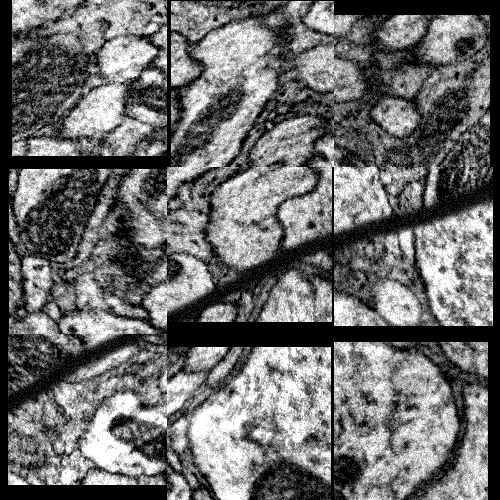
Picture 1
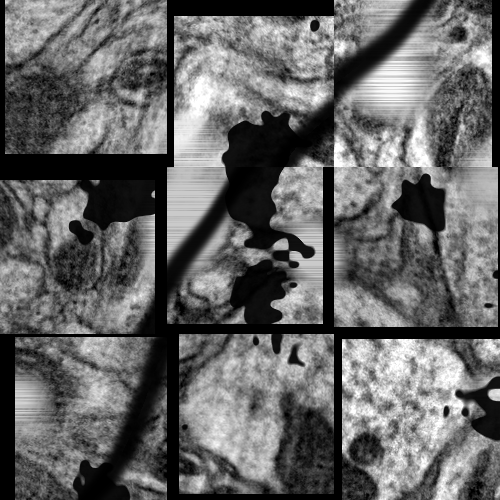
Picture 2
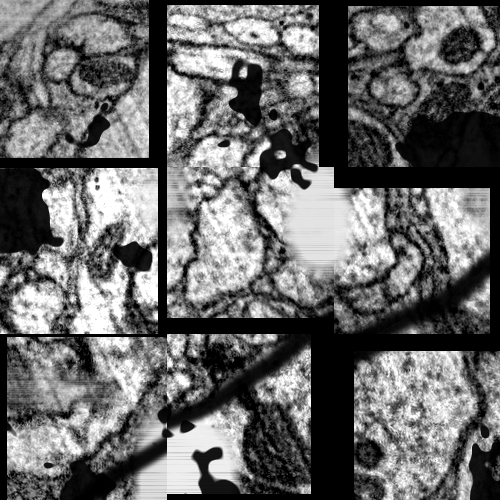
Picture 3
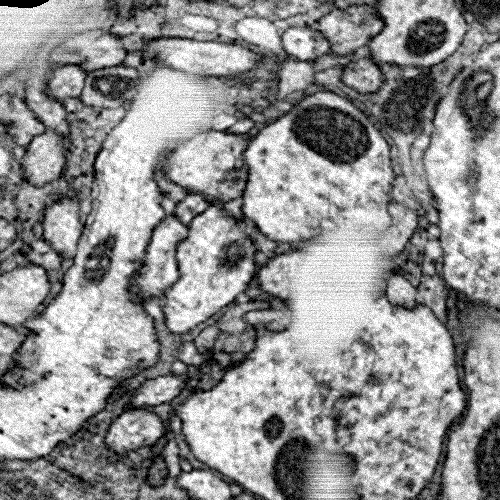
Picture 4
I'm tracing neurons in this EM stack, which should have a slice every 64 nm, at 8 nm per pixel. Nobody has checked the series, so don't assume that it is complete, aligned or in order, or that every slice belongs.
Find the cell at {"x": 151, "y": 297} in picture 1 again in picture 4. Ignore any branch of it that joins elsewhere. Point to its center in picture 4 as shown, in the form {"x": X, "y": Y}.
{"x": 159, "y": 269}

